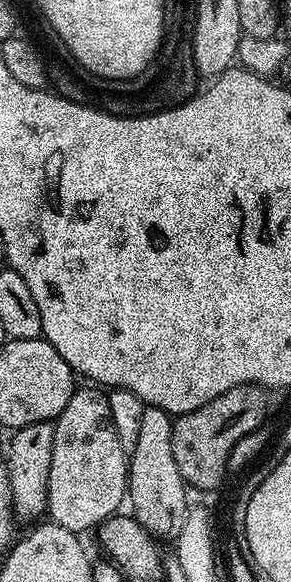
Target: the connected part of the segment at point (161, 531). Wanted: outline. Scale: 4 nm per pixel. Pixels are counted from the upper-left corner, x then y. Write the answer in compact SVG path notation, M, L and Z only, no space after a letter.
M145 406L142 425L138 433L138 445L128 455L127 502L132 503L131 514L148 530L149 536L157 540L175 541L182 533L182 521L186 521L190 510L189 488L182 473L178 473L178 461L174 461L172 448L173 416L160 407Z

